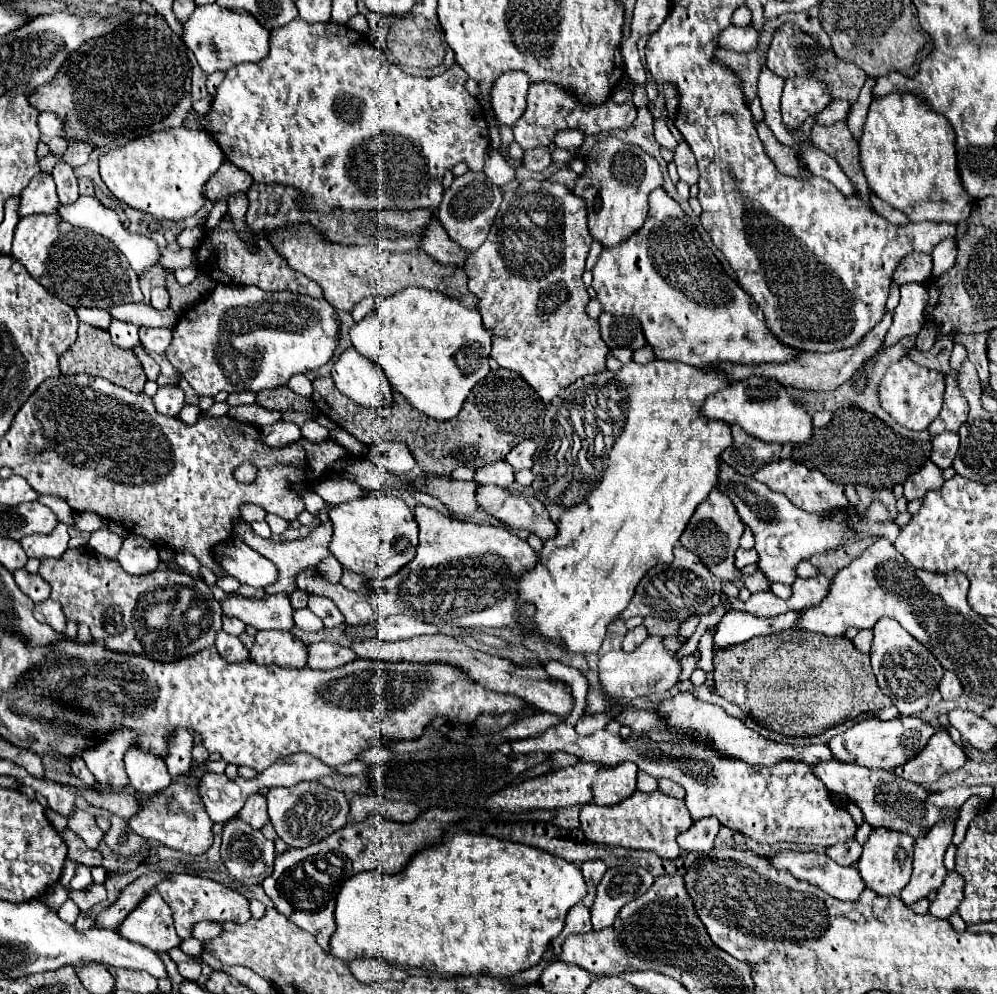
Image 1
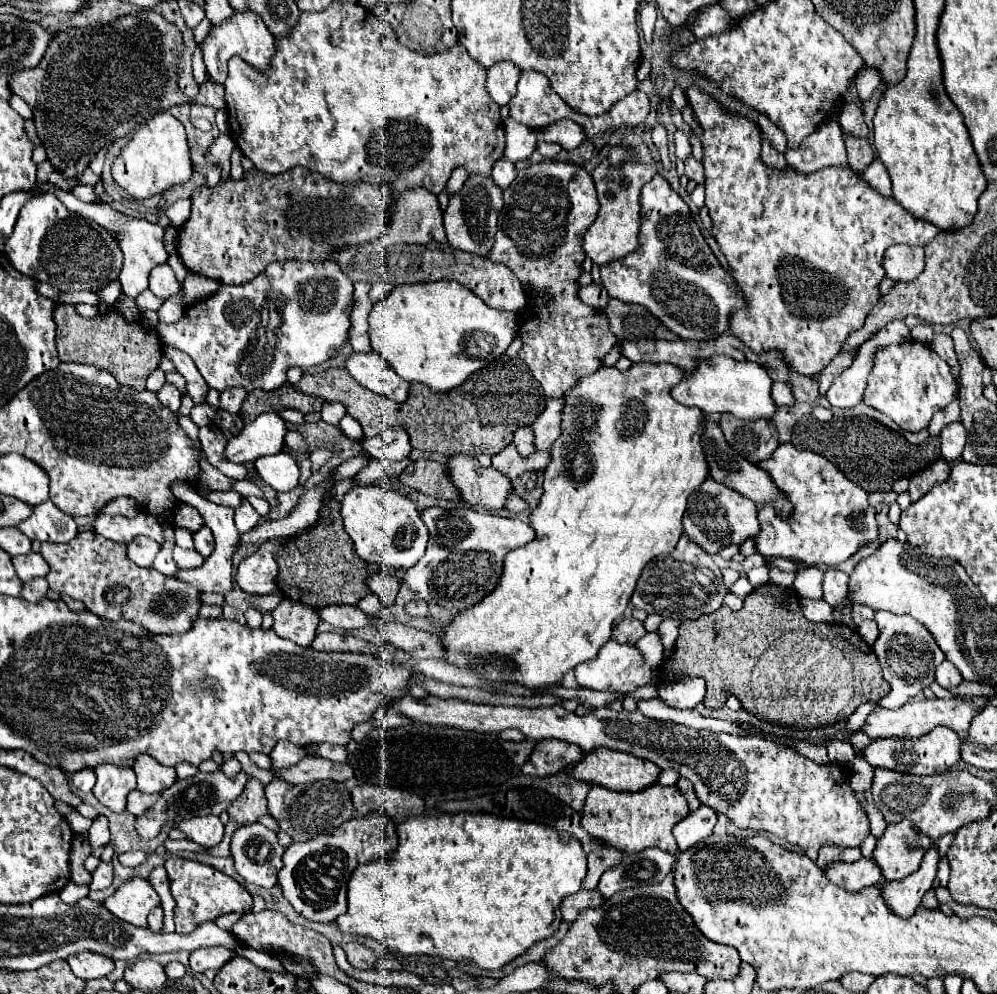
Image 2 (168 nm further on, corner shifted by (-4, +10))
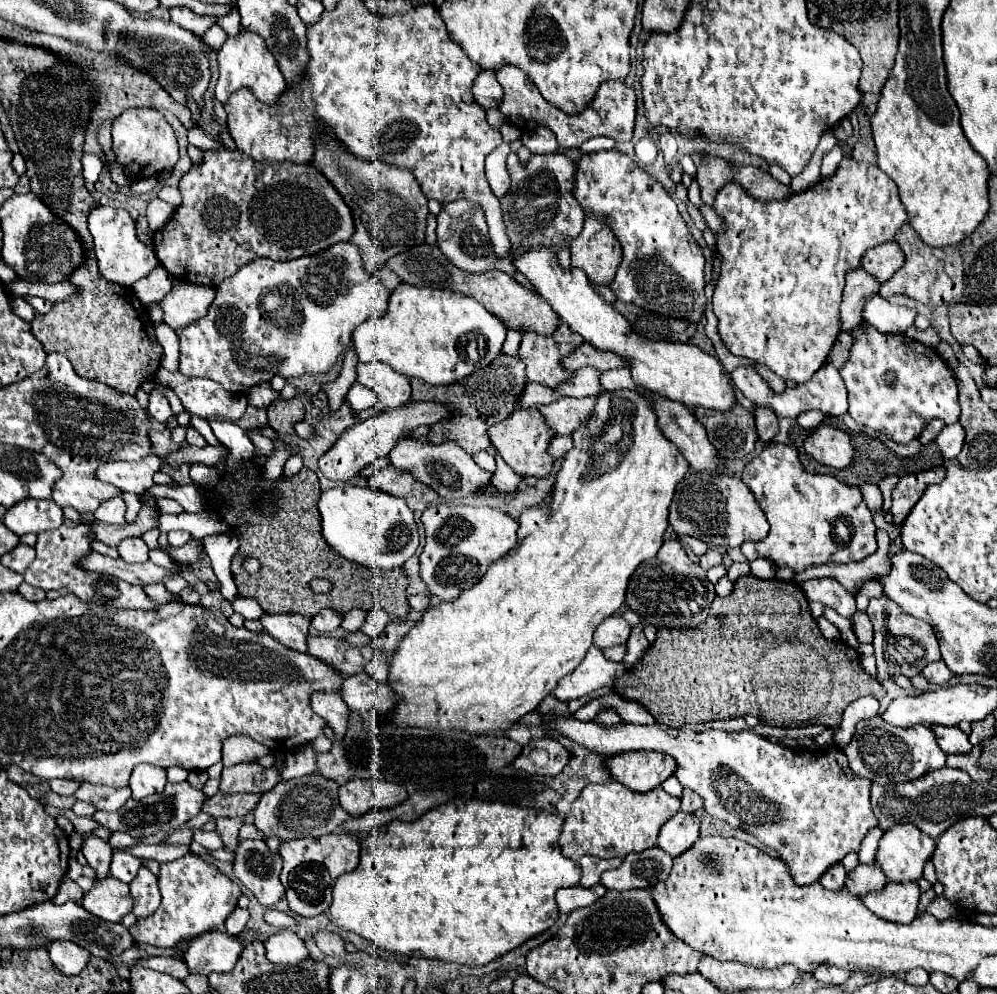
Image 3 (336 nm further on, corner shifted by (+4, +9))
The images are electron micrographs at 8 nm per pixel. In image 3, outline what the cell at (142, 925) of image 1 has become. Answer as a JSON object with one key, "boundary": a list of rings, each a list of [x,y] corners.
{"boundary":[[[111,875],[97,879],[93,887],[83,895],[81,907],[85,907],[85,911],[103,921],[117,923],[123,915],[127,915],[133,909],[129,885],[121,883]]]}

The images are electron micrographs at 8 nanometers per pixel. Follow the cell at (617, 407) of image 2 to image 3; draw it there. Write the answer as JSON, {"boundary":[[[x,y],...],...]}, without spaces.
{"boundary":[[[605,391],[599,399],[597,399],[597,415],[593,415],[593,419],[589,419],[589,423],[585,427],[579,427],[573,433],[573,443],[575,447],[563,457],[557,481],[555,481],[555,489],[553,489],[553,501],[549,507],[545,505],[535,505],[529,507],[521,513],[519,517],[519,531],[517,531],[517,547],[513,551],[509,551],[509,555],[505,555],[505,559],[499,559],[497,563],[493,563],[487,573],[483,575],[483,579],[473,585],[471,589],[465,589],[455,601],[447,603],[447,601],[439,601],[435,605],[431,605],[421,621],[403,637],[403,641],[399,643],[399,647],[393,651],[393,657],[389,659],[389,679],[387,685],[393,689],[393,693],[397,695],[397,705],[391,709],[389,717],[381,717],[377,711],[373,713],[361,713],[363,725],[369,727],[373,733],[377,733],[379,729],[389,727],[425,727],[425,729],[459,729],[471,735],[487,735],[487,733],[505,733],[509,731],[515,723],[519,723],[519,719],[523,719],[527,713],[533,713],[537,709],[537,705],[543,701],[543,697],[547,697],[553,687],[557,685],[557,681],[565,675],[569,675],[569,671],[573,671],[573,667],[577,667],[577,663],[581,663],[581,659],[585,657],[587,649],[593,645],[593,633],[595,627],[611,617],[625,601],[625,589],[627,589],[627,581],[631,577],[631,573],[647,559],[651,559],[653,555],[657,555],[659,547],[663,545],[663,533],[667,529],[667,513],[669,513],[669,505],[675,493],[675,487],[679,483],[681,477],[685,477],[689,463],[685,461],[685,457],[681,455],[681,451],[677,451],[677,447],[673,447],[673,443],[669,443],[665,437],[661,437],[661,431],[657,427],[657,417],[653,415],[653,409],[649,407],[649,399],[645,399],[639,393],[633,391]]]}

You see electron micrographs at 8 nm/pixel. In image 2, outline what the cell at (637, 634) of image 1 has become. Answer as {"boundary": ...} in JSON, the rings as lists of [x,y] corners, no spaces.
{"boundary":[[[625,618],[613,628],[613,640],[621,644],[635,644],[639,638],[643,638],[647,632],[643,628],[643,622],[635,618]]]}

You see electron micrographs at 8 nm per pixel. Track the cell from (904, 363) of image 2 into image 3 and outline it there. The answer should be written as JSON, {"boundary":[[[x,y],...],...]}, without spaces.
{"boundary":[[[861,321],[851,329],[853,345],[849,349],[849,359],[841,367],[841,377],[845,381],[849,393],[849,415],[863,427],[883,433],[887,439],[895,443],[909,443],[921,435],[929,421],[941,419],[945,425],[957,423],[961,415],[959,407],[959,393],[957,393],[957,379],[953,369],[945,365],[939,353],[923,343],[907,337],[907,335],[883,335],[867,321]]]}

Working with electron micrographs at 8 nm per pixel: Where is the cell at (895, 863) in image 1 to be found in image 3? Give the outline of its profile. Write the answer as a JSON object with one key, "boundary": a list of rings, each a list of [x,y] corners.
{"boundary":[[[901,823],[883,833],[877,851],[877,865],[889,881],[917,881],[933,851],[933,837],[925,835],[911,823]]]}

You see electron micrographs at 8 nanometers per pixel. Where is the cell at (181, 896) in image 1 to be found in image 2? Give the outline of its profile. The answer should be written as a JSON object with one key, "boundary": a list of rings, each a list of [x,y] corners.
{"boundary":[[[169,858],[163,866],[169,876],[171,894],[177,902],[175,906],[175,932],[177,934],[191,934],[203,922],[213,920],[221,914],[229,914],[229,912],[245,914],[253,908],[253,900],[247,888],[241,886],[231,876],[215,870],[213,866],[193,862],[193,860],[183,860],[183,858]]]}

